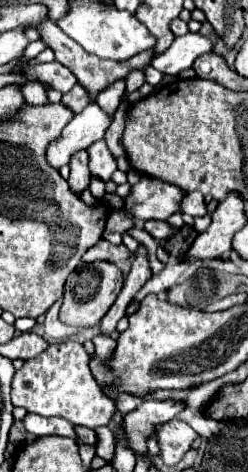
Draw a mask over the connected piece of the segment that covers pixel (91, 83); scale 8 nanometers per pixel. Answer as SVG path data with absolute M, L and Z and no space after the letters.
M46 19L46 21L42 21L38 27L36 27L38 31L40 31L40 39L46 43L46 47L48 49L52 49L54 51L54 55L56 55L56 61L60 61L62 65L66 65L74 75L76 75L76 79L90 91L90 97L92 97L92 101L94 101L94 97L96 97L96 93L98 91L102 91L104 87L108 87L110 83L114 83L114 81L118 81L118 79L124 79L130 71L136 71L136 69L144 69L150 61L152 61L152 57L154 57L154 49L148 49L148 51L142 51L140 55L134 55L132 59L128 59L128 61L120 61L120 63L114 63L114 61L106 61L106 59L98 59L96 55L90 55L90 53L86 53L74 39L70 39L70 37L66 37L64 35L64 31L56 25L56 23L52 23L50 19Z

